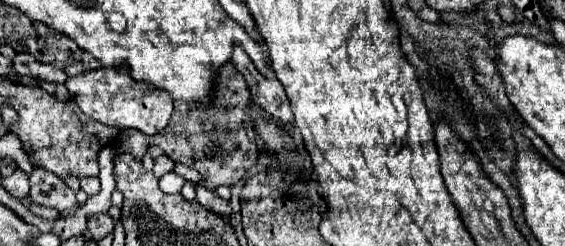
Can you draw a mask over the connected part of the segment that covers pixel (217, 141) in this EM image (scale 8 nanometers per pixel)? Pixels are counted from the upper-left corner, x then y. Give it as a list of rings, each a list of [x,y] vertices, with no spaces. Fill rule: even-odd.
[[[227,63],[219,71],[213,107],[199,109],[195,103],[177,101],[171,123],[167,125],[163,135],[155,135],[153,139],[149,139],[149,143],[159,145],[163,153],[173,161],[203,171],[207,175],[203,187],[211,191],[215,191],[215,187],[219,185],[235,185],[245,175],[245,171],[253,167],[259,159],[257,133],[255,123],[249,115],[249,103],[251,97],[245,77],[231,63]]]

